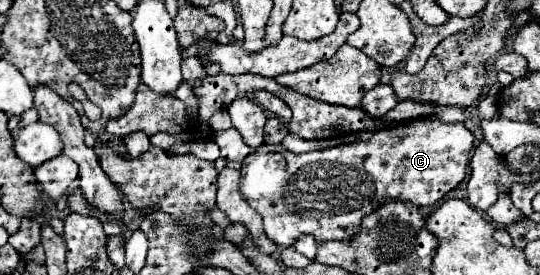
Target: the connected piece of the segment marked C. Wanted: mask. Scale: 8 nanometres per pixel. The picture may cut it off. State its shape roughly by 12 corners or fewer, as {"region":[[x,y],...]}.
{"region":[[435,116],[321,152],[251,152],[265,234],[345,240],[387,200],[431,206],[475,136]]}

